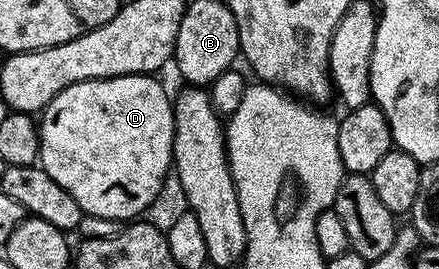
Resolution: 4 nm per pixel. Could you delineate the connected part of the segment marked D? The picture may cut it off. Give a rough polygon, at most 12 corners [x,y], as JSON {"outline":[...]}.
{"outline":[[153,75],[88,79],[39,115],[39,166],[133,221],[173,162]]}

